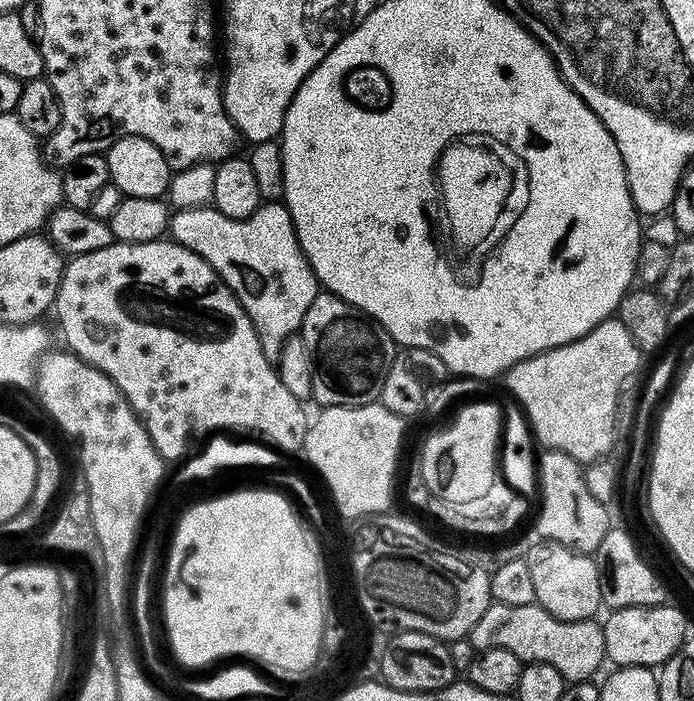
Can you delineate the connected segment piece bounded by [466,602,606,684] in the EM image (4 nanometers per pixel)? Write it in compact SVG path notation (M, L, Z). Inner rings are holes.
M492 603L474 622L472 631L466 639L472 643L476 652L482 650L494 650L505 648L514 650L518 658L525 664L534 662L546 662L548 666L554 666L558 674L568 684L588 682L600 668L600 663L605 663L606 638L604 629L595 619L591 620L563 620L554 618L550 610L542 605L527 604L526 606L506 606L505 604Z

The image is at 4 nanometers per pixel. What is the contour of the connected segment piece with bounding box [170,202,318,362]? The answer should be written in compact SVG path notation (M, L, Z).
M264 202L257 212L245 220L226 218L226 214L211 206L182 208L171 213L170 236L176 243L194 250L194 254L198 254L224 279L224 285L238 298L250 318L258 334L262 354L275 362L282 354L284 343L299 333L302 318L318 291L316 275L298 242L296 227L287 207L280 202Z

